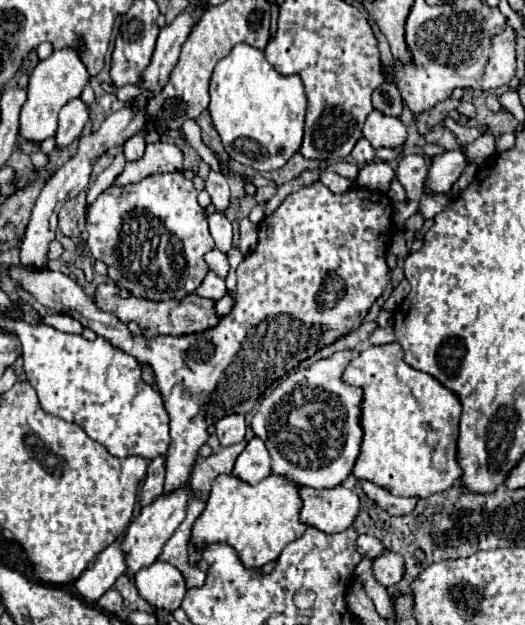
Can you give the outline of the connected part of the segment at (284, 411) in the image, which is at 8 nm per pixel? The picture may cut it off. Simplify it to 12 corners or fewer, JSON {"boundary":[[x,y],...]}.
{"boundary":[[357,349],[297,367],[251,429],[273,473],[315,489],[361,449]]}

